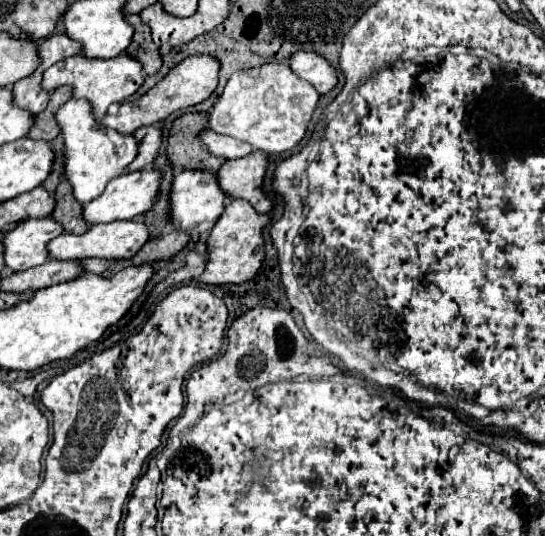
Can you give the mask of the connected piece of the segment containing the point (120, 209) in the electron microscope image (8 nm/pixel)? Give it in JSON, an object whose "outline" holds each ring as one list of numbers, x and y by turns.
{"outline":[[144,169,144,171,132,171,132,173,118,175,106,185,106,189,100,197,96,197,94,201,84,205,84,209,82,209,84,221,88,225,94,225,94,223,108,223,108,221,132,219,136,215,142,215,144,211,148,211,152,207,156,193,158,193,158,185,160,185,160,171,156,171,156,169]]}

